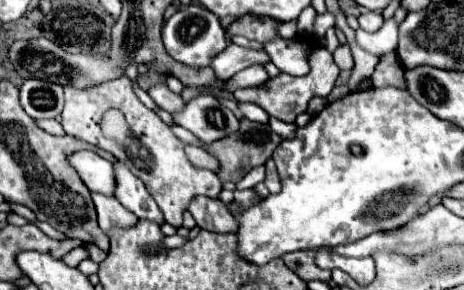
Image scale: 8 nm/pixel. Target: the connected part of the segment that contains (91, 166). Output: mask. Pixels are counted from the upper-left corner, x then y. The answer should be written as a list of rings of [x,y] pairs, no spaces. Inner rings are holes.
[[[81,150],[71,156],[71,166],[79,172],[81,180],[91,192],[103,194],[103,196],[113,196],[115,194],[115,170],[113,164],[101,158],[95,152]]]

